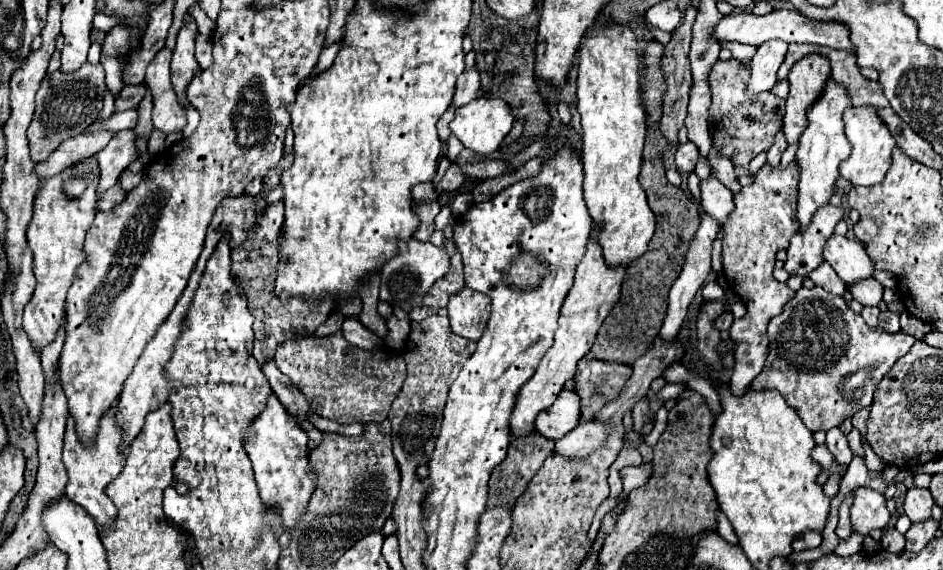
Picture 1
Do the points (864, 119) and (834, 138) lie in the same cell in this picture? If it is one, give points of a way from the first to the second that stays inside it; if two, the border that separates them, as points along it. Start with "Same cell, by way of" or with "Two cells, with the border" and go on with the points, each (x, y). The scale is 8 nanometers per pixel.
Two cells, with the border (840, 175), (839, 166), (851, 156), (852, 150), (851, 143), (847, 140), (844, 133), (842, 117), (852, 107)

